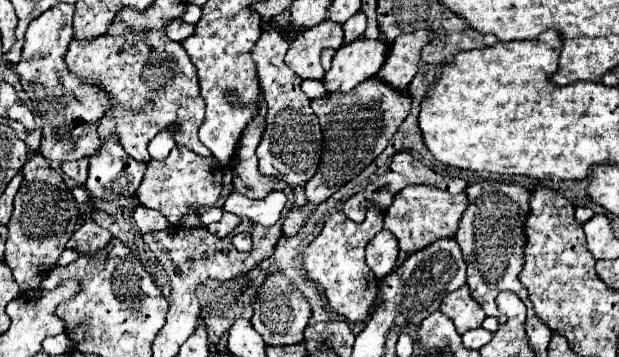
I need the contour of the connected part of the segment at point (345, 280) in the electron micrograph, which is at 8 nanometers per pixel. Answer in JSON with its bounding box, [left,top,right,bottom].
[301,202,385,322]

